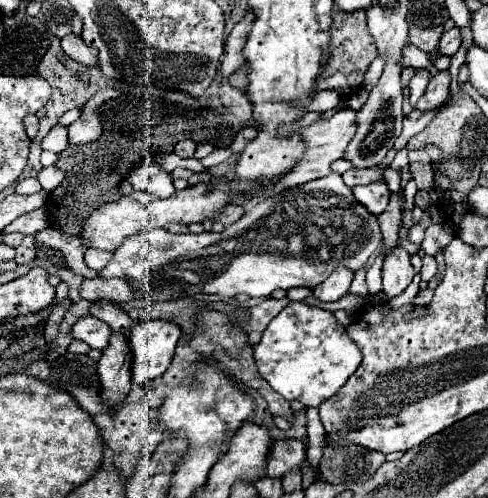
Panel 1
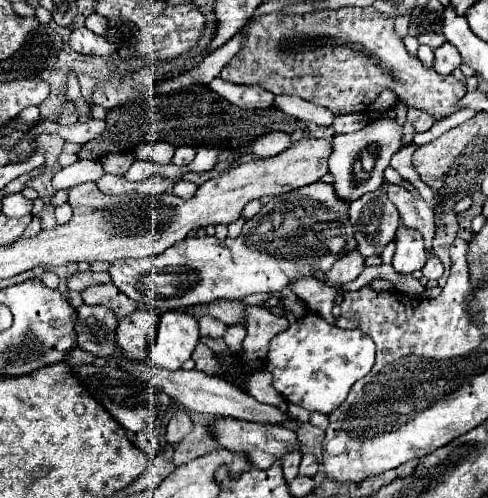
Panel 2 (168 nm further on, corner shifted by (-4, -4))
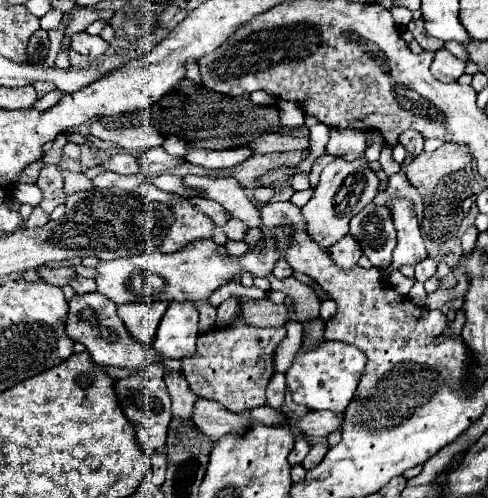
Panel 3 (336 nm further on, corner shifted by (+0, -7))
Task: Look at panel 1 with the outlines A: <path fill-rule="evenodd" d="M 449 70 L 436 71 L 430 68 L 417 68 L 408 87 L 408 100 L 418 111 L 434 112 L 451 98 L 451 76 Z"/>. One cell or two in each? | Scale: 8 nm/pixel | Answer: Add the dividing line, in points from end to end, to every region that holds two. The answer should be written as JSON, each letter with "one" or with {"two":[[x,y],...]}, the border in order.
{"A":{"two":[[433,72],[424,92],[413,105]]}}

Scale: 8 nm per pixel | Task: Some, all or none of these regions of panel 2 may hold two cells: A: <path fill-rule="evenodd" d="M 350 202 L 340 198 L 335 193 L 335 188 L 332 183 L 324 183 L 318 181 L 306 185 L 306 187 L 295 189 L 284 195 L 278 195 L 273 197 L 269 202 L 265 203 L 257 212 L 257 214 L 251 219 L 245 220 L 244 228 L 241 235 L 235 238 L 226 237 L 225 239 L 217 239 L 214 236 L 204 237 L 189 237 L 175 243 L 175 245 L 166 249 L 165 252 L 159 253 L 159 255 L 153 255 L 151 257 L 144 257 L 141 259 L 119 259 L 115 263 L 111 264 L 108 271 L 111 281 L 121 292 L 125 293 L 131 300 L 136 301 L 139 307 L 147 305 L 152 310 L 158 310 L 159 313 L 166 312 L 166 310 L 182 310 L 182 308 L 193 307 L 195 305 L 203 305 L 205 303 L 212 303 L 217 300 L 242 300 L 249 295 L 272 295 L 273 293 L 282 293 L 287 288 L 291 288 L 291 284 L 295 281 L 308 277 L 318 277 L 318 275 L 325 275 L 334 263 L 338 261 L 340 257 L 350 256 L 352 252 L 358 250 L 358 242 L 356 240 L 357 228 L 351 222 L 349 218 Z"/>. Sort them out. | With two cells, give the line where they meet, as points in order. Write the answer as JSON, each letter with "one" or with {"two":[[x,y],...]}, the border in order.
{"A":"one"}

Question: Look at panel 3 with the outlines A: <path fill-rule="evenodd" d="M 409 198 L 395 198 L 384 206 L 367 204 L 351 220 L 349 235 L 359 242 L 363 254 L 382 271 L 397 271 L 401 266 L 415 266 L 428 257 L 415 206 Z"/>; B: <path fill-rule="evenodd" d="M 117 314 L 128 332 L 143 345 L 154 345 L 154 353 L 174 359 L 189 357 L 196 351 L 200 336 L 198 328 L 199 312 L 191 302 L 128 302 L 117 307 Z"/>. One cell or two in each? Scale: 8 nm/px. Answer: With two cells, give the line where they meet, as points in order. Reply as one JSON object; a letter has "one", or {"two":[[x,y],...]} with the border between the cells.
{"A":{"two":[[384,206],[390,215],[397,240],[388,270]]},"B":{"two":[[168,303],[158,323],[153,341],[154,344]]}}

